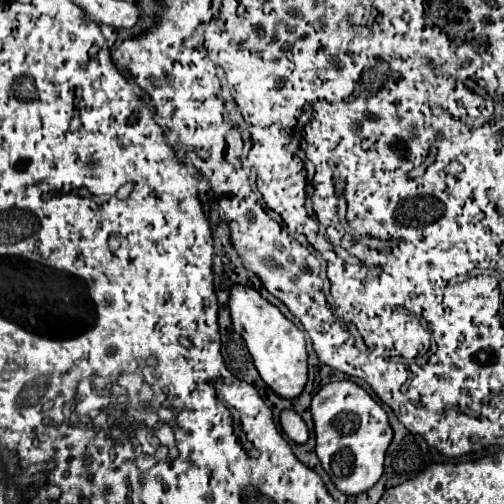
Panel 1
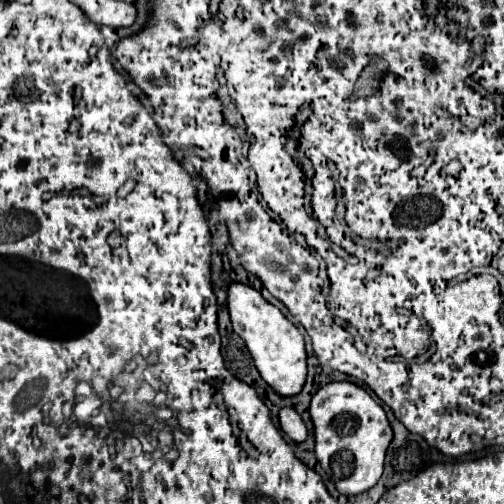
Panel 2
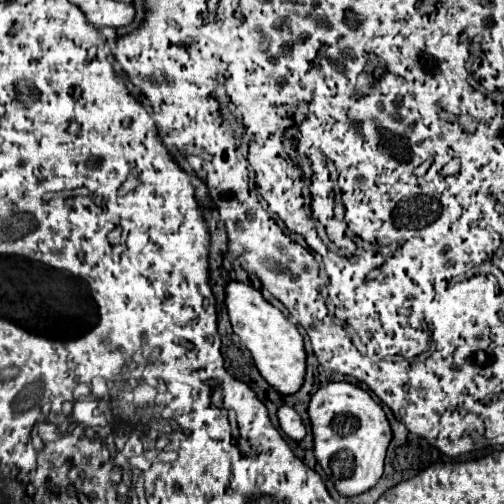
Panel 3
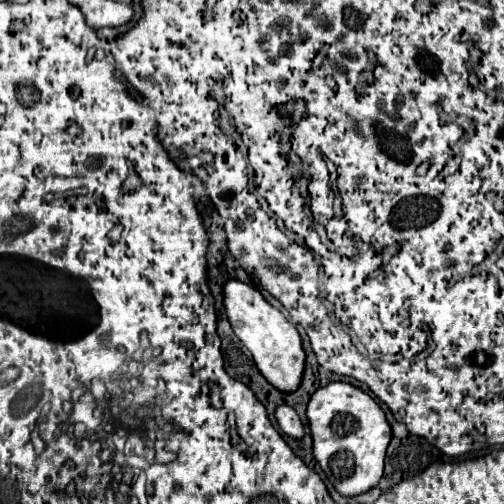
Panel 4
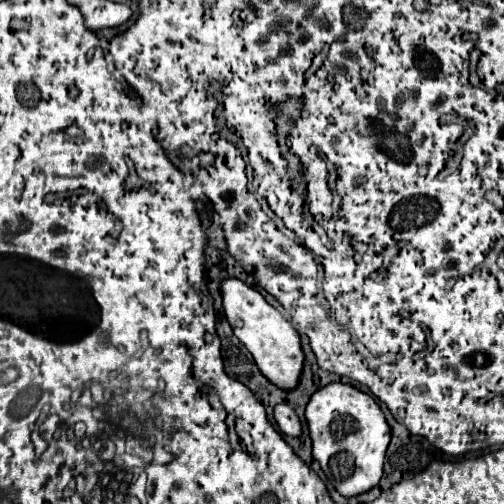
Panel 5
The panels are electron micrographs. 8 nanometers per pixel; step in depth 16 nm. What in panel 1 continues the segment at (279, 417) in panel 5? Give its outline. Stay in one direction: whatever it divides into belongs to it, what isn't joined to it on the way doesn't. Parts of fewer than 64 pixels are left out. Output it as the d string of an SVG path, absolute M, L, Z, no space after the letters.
M282 410L280 412L280 426L284 434L294 440L296 444L304 444L308 440L308 428L304 420L294 410Z

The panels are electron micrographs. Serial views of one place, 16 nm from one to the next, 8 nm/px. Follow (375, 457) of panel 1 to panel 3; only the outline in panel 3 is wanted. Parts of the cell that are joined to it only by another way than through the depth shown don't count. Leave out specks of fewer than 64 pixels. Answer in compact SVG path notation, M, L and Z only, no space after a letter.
M330 382L312 396L308 418L312 424L314 456L336 490L342 496L358 496L374 488L382 478L386 448L392 440L392 430L380 404L350 382Z

